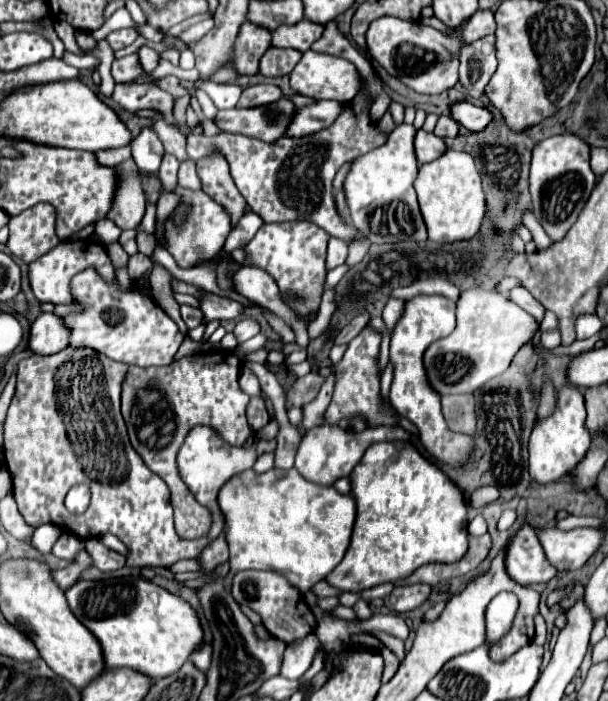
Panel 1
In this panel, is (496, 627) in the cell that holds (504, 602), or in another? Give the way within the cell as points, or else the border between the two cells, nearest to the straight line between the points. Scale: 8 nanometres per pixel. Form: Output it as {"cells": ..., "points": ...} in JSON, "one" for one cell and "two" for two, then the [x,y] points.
{"cells":"one","points":[[494,615]]}

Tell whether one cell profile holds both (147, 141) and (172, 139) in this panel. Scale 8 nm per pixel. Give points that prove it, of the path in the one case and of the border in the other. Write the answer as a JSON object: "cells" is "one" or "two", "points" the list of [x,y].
{"cells":"two","points":[[152,126],[153,131],[157,134],[157,137],[159,137],[161,143],[163,144],[164,152]]}

